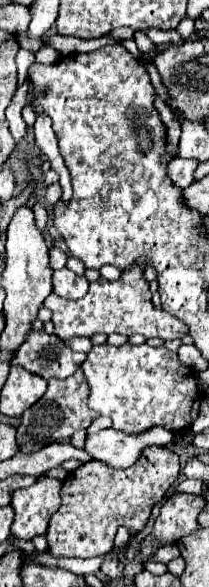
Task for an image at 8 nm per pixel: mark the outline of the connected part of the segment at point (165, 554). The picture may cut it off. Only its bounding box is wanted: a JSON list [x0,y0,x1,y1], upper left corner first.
[149,544,180,563]

